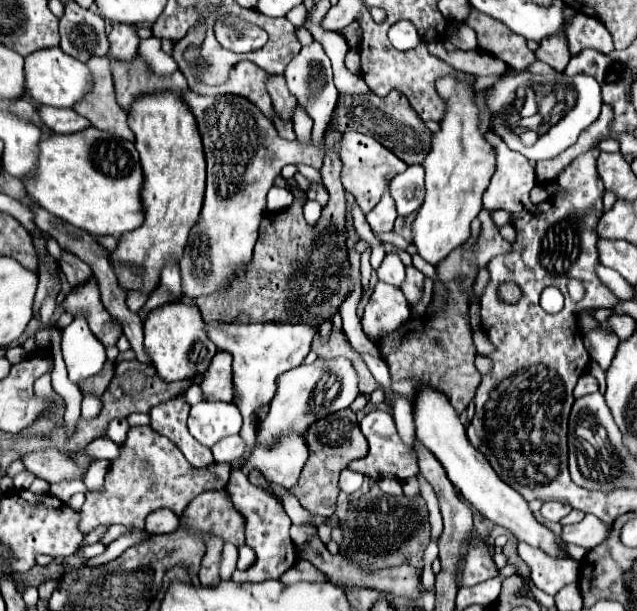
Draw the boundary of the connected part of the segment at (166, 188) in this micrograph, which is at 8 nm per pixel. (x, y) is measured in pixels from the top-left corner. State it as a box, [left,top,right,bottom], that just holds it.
[111,91,205,293]

